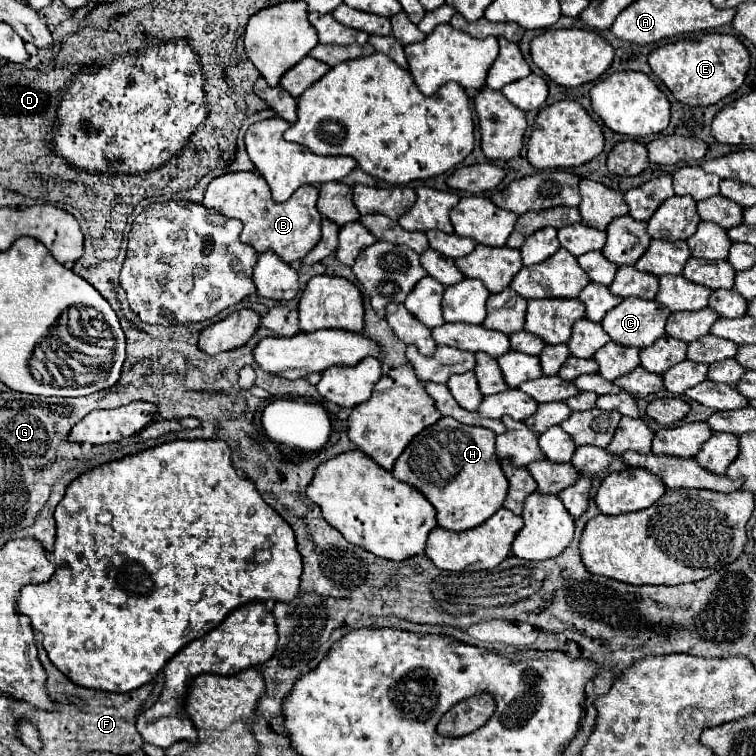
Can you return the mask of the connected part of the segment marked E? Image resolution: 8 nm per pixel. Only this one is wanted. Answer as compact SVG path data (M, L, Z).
M703 33L697 39L679 39L655 47L649 53L651 71L667 85L673 97L691 107L713 105L735 93L749 71L749 51L735 35Z

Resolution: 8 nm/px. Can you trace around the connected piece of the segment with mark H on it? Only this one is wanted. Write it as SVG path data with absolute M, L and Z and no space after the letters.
M451 417L423 429L403 451L393 467L393 477L419 489L437 509L443 529L467 531L485 523L507 497L507 477L495 455L495 433L485 427L469 427Z

